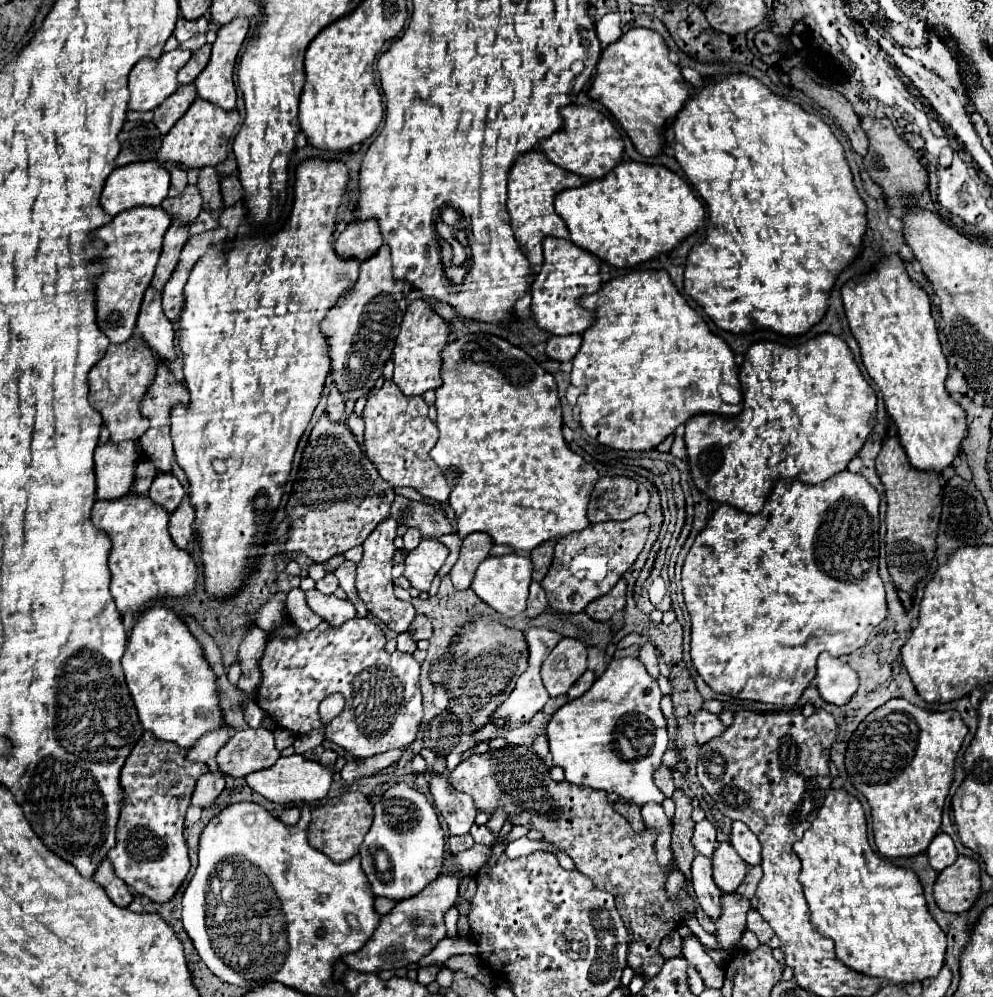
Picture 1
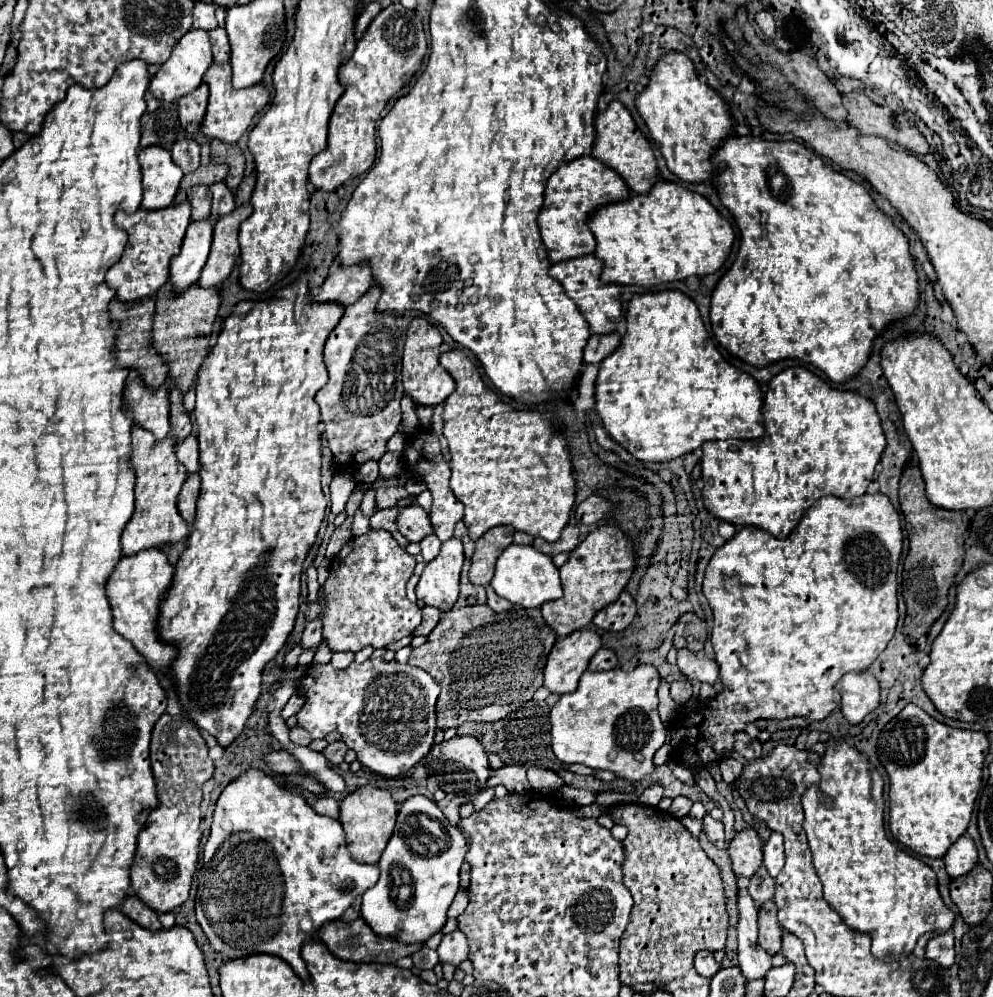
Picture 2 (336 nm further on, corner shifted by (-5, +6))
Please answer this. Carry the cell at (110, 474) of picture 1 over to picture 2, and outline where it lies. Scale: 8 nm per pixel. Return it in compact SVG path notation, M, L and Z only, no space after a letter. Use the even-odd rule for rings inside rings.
M141 377L129 383L125 391L125 405L133 409L133 419L155 437L169 433L169 391L165 385L149 389Z

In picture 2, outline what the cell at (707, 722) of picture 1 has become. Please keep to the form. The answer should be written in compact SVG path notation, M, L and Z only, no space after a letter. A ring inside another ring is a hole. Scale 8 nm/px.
M737 733L735 735L735 751L743 755L747 761L759 759L761 757L761 743L753 741L747 733Z

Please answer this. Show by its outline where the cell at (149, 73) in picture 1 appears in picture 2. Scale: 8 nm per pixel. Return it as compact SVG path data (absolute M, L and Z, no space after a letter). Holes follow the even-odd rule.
M189 29L179 43L175 45L169 61L165 61L159 71L155 73L155 77L149 83L149 91L153 93L155 99L159 101L175 101L183 95L189 95L191 91L195 91L201 85L203 73L209 69L209 65L213 63L213 55L211 55L211 43L209 43L209 35L203 29Z

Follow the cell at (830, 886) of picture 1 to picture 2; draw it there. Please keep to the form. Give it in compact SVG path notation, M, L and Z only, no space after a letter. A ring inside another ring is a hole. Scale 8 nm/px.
M835 741L825 749L819 775L821 781L803 793L801 803L813 865L829 905L849 927L871 935L871 951L877 959L907 957L919 935L927 931L945 933L951 929L955 915L939 895L935 871L901 851L885 833L885 781L869 759L845 741ZM821 795L829 797L833 805L823 805Z

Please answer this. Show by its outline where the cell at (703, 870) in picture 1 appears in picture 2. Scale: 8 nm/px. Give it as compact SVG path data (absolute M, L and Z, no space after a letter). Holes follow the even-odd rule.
M739 889L739 969L743 971L747 981L765 979L765 975L773 969L771 955L757 947L757 907L749 897L747 889Z

